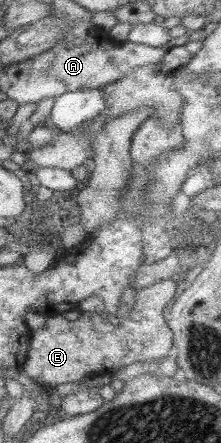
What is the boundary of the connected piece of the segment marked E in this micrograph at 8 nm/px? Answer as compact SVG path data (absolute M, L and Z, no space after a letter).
M171 279L149 284L143 290L135 291L135 302L131 310L121 309L113 316L101 312L82 312L73 322L68 322L61 315L45 316L44 327L31 331L29 352L20 366L21 373L35 384L53 390L58 384L81 381L90 375L111 374L119 367L135 362L151 362L166 358L171 354L172 332L163 319L163 312L170 306L175 290L180 287L181 283L172 282Z

